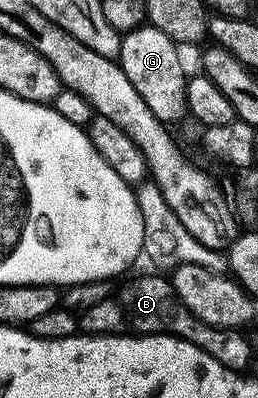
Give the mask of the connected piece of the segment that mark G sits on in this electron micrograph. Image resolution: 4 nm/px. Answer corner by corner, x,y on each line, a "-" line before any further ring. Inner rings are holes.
149,25
136,28
135,31
127,31
122,35
122,54
120,65
132,81
136,93
144,97
144,105
156,113
156,117
164,124
174,125
177,119
186,119
186,80
188,71
182,68
182,59
178,56
179,44
173,43
160,29

